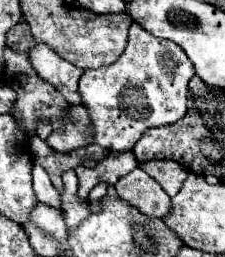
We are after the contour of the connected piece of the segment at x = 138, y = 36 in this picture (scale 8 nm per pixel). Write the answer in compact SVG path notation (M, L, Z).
M131 24L129 42L119 60L105 68L85 70L79 80L83 106L93 122L95 142L107 150L133 150L145 130L183 118L187 112L187 84L193 76L191 60L175 42L155 38L137 24Z

